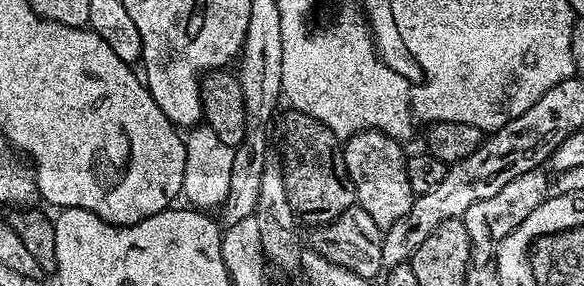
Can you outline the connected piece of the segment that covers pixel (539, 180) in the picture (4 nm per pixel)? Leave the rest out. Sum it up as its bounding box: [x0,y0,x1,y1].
[462,168,548,267]

